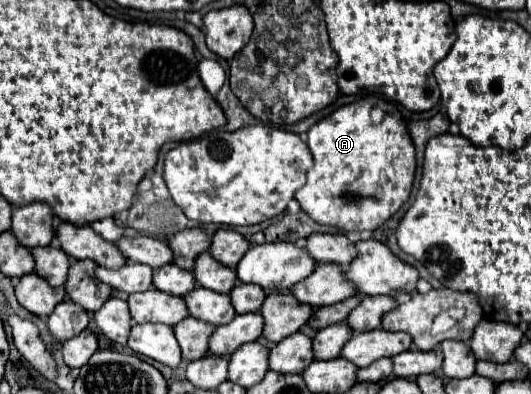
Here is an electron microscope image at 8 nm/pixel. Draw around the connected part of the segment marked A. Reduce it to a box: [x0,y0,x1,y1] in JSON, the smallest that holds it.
[295,96,415,232]

